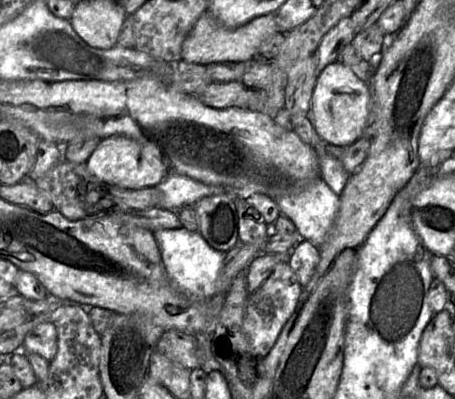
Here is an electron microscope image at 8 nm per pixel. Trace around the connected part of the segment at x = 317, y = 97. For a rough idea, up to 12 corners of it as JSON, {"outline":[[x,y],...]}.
{"outline":[[337,60],[319,73],[307,116],[327,144],[362,136],[369,81]]}

